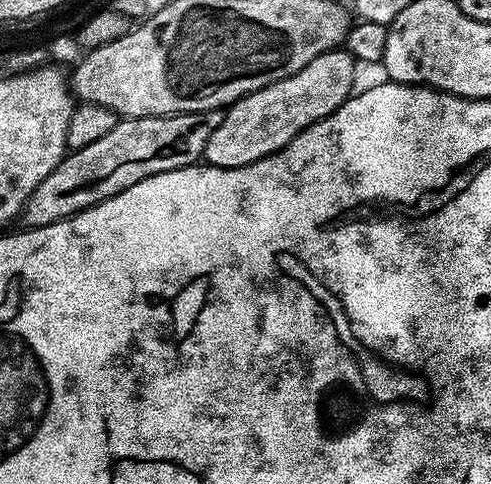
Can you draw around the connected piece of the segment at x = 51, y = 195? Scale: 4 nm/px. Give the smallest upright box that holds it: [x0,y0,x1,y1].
[19,109,225,230]

